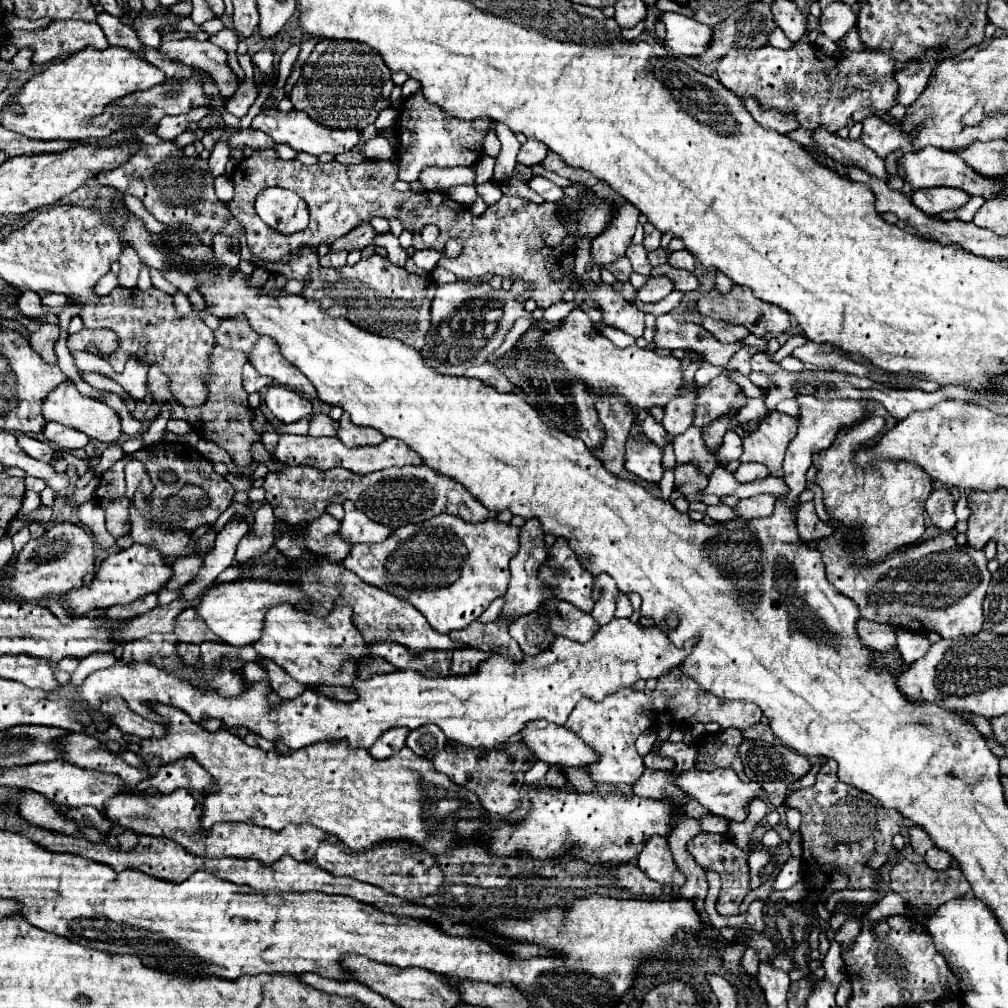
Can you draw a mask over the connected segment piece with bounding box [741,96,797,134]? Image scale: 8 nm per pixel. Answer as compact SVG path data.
M747 96L747 98L741 98L743 106L747 108L747 112L763 126L763 128L769 128L769 130L775 130L779 134L787 134L791 130L797 128L795 124L795 118L793 116L785 116L783 112L771 108L771 110L765 110L761 108L761 104L753 98L753 96Z

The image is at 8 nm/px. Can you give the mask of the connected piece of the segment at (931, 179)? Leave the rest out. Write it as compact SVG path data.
M927 146L917 152L905 152L901 158L897 158L897 164L905 170L905 182L911 184L911 190L933 188L933 186L953 186L953 188L965 190L971 196L981 196L985 200L991 198L995 192L1003 190L1001 186L995 186L991 178L983 178L977 172L971 172L971 168L967 168L967 164L963 164L963 160L955 156L955 152L939 150L935 146Z

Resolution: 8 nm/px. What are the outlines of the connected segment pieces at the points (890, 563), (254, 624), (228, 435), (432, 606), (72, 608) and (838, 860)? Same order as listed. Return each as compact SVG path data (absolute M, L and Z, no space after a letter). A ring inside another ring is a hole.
M833 532L827 538L809 542L809 546L823 554L827 580L831 586L859 606L861 618L913 632L937 632L943 638L981 632L983 600L991 580L983 552L969 546L959 546L951 534L941 534L921 542L919 546L907 548L911 550L911 556L901 552L883 564L865 568L845 564L843 544L843 532Z
M235 580L235 582L223 582L207 588L195 606L197 616L213 630L215 636L225 640L227 644L233 646L243 646L243 644L253 644L259 640L261 632L261 622L271 608L271 604L281 604L289 602L291 606L299 606L307 602L307 596L299 592L297 588L291 588L289 584L275 584L269 580Z
M215 346L213 354L211 354L211 374L205 380L205 384L209 388L209 398L207 398L205 404L191 406L191 408L179 404L173 398L169 378L161 376L158 365L151 364L149 374L147 374L147 382L151 386L153 400L155 402L171 402L173 404L173 418L187 420L201 438L213 440L217 446L225 448L229 452L231 460L237 466L249 466L253 462L249 446L255 440L259 440L259 436L251 428L253 410L251 410L249 402L247 402L247 392L241 386L241 368L243 368L245 360L247 360L247 356L243 352L239 352L239 350L227 350L227 348Z
M439 514L421 524L397 528L381 544L355 544L343 566L365 582L383 588L411 604L439 634L461 630L479 618L487 606L505 594L510 582L509 562L519 548L519 528L497 522L465 522L461 516Z
M133 544L127 550L107 556L101 562L99 572L93 576L93 580L79 588L65 592L63 602L67 604L67 612L71 616L83 616L83 614L91 612L93 608L109 608L115 604L129 604L143 594L159 592L167 578L171 578L171 568L165 566L163 556L159 552L155 552L153 548L147 548L143 544Z
M827 760L817 772L817 780L809 788L801 788L789 794L787 806L801 810L801 838L803 838L802 866L809 894L823 894L833 882L833 874L847 874L847 888L875 889L879 886L879 872L869 868L869 860L875 854L887 854L889 860L897 858L893 846L893 834L901 832L903 814L883 808L867 792L859 792L843 784L837 778L835 760Z

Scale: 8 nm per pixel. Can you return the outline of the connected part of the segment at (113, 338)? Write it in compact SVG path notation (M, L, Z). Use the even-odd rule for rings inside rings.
M81 330L77 334L69 334L67 346L71 352L75 350L87 350L87 346L97 346L103 356L111 356L113 352L119 350L119 336L113 330Z

